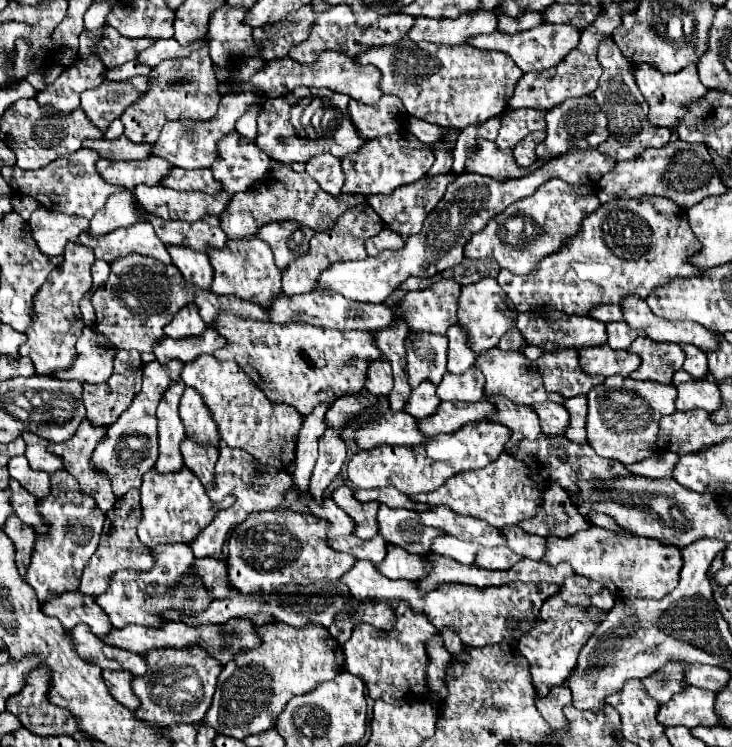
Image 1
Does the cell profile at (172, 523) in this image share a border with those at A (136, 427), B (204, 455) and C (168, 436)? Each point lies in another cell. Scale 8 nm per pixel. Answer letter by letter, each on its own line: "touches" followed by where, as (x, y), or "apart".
A: touches (143, 476)
B: touches (195, 477)
C: touches (167, 472)

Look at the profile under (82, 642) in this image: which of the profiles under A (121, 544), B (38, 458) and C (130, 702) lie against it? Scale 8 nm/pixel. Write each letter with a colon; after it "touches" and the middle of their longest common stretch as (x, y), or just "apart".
A: apart
B: apart
C: touches (111, 669)

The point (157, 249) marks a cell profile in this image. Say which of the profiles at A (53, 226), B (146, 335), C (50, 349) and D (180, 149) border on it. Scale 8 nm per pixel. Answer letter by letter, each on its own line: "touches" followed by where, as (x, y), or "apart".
A: touches (80, 233)
B: touches (143, 255)
C: touches (87, 247)
D: apart

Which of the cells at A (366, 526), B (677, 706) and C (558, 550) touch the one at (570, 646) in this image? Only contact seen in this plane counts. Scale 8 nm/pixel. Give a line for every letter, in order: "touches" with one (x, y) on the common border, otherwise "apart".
A: apart
B: apart
C: touches (598, 582)

